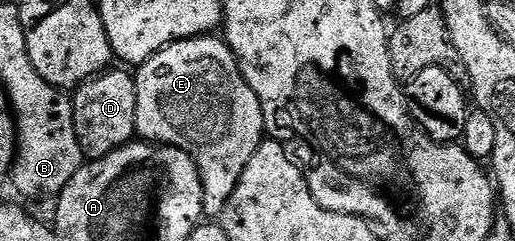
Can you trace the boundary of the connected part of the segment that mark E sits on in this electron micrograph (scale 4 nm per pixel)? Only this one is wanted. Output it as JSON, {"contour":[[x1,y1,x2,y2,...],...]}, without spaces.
{"contour":[[219,36,186,38,158,50,134,71,139,110,135,133,140,139,176,146,195,161,203,185,204,215,222,215,233,188,265,140,261,104,243,79,233,52]]}

